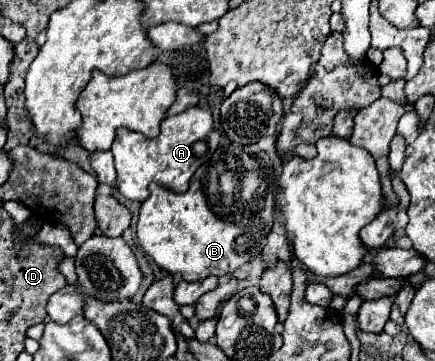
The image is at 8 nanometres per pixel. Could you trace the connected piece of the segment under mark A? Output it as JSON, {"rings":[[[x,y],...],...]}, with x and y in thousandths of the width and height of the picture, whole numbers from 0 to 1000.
{"rings":[[[441,296],[414,319],[382,324],[359,385],[331,385],[322,368],[271,357],[253,407],[267,463],[267,518],[290,551],[303,557],[331,557],[340,546],[345,507],[377,512],[400,535],[423,535],[446,474],[487,435],[501,396],[506,368],[492,357],[487,313],[460,296]]]}

